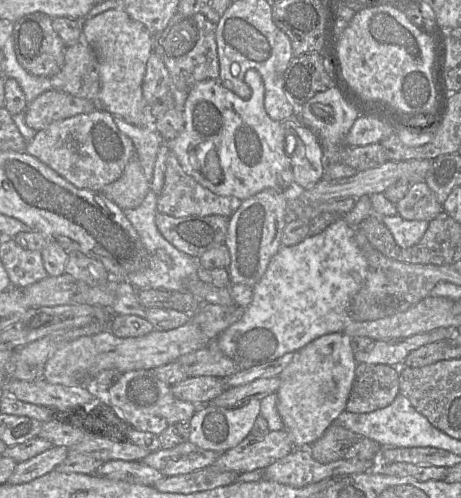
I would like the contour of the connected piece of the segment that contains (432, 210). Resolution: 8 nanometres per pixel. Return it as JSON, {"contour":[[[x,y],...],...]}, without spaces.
{"contour":[[[423,181],[411,184],[407,194],[396,203],[396,208],[398,214],[406,220],[430,222],[443,210],[443,205]]]}

